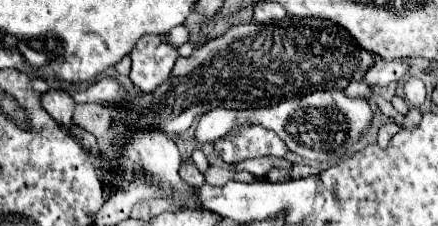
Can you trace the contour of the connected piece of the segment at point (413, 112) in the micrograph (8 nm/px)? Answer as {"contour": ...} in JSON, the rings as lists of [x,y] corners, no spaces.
{"contour":[[[409,107],[409,113],[405,115],[401,127],[403,127],[403,129],[415,129],[415,127],[419,125],[419,121],[421,121],[421,113],[419,113],[419,109],[417,109],[417,107]]]}

